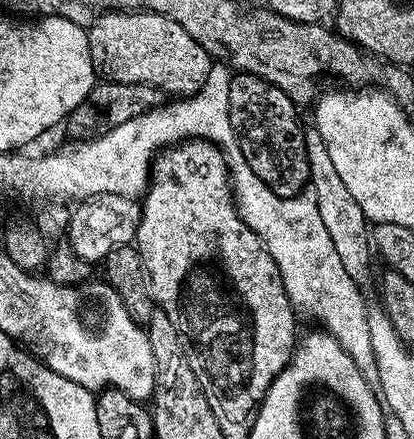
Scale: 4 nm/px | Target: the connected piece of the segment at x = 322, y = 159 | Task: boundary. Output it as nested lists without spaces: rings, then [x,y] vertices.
[[[308,129],[305,137],[309,172],[311,173],[309,186],[317,200],[317,212],[321,212],[321,221],[325,223],[325,228],[329,232],[329,240],[333,240],[333,248],[337,248],[337,254],[341,256],[341,264],[345,264],[345,272],[349,272],[349,276],[353,276],[355,282],[366,284],[371,278],[373,234],[369,229],[365,212],[361,212],[349,188],[345,188],[345,183],[337,174],[333,160],[329,160],[329,148],[325,148],[325,140],[321,140],[318,130]]]

